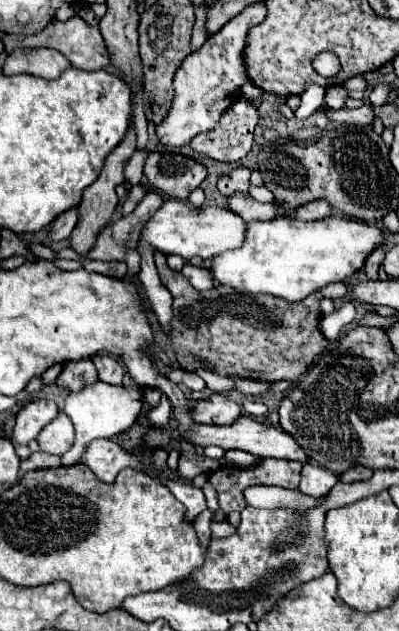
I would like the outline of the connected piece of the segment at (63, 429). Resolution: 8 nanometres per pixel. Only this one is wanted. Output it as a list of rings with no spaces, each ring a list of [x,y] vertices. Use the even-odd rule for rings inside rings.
[[[62,412],[58,414],[56,420],[52,420],[38,436],[38,444],[44,452],[48,454],[56,454],[62,456],[64,452],[68,452],[68,448],[72,448],[74,444],[74,428],[72,422],[68,420],[68,416],[64,416]]]

